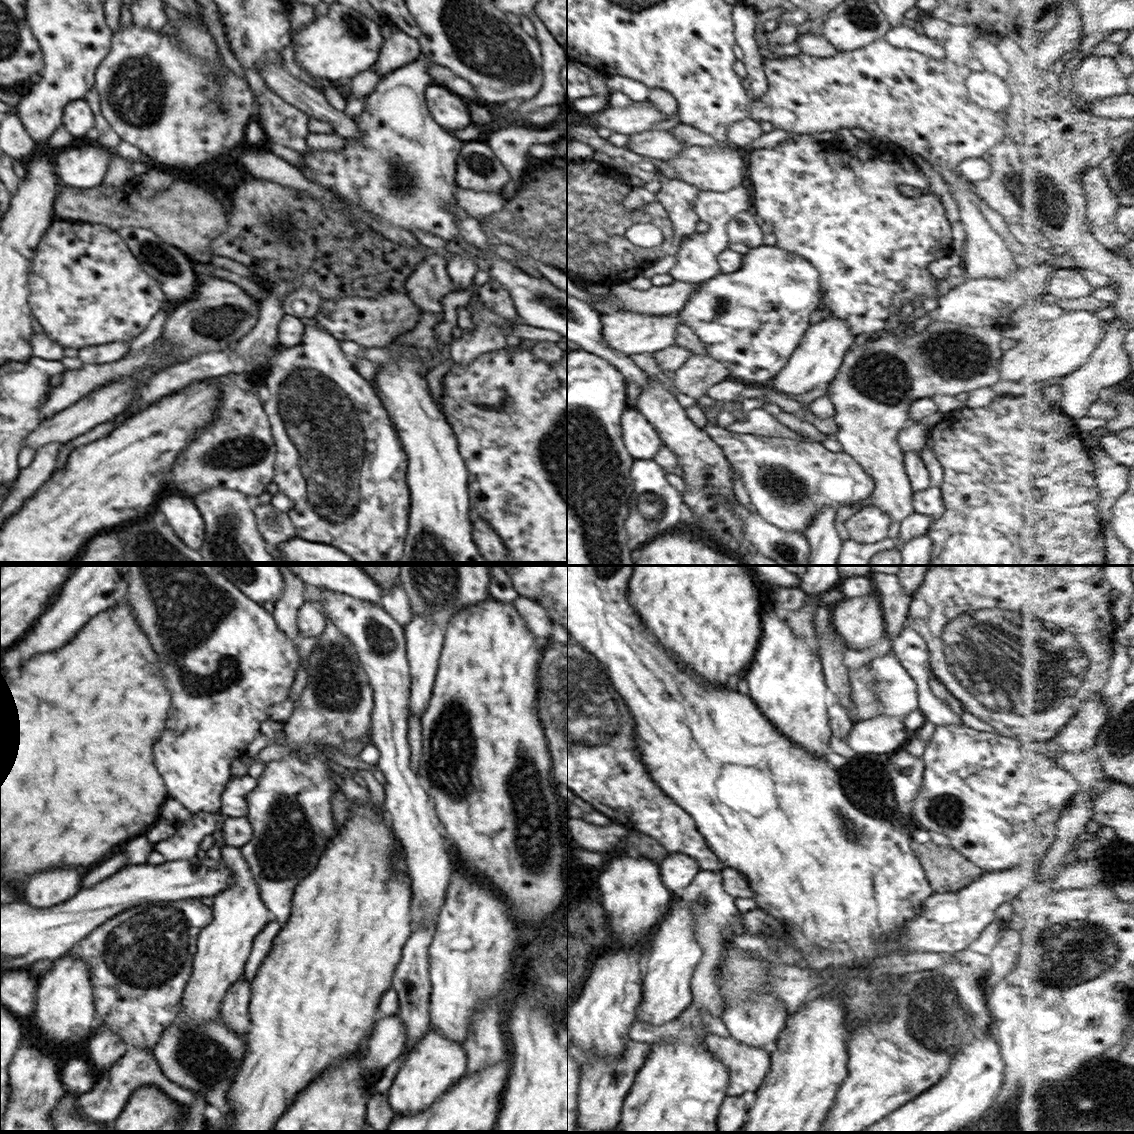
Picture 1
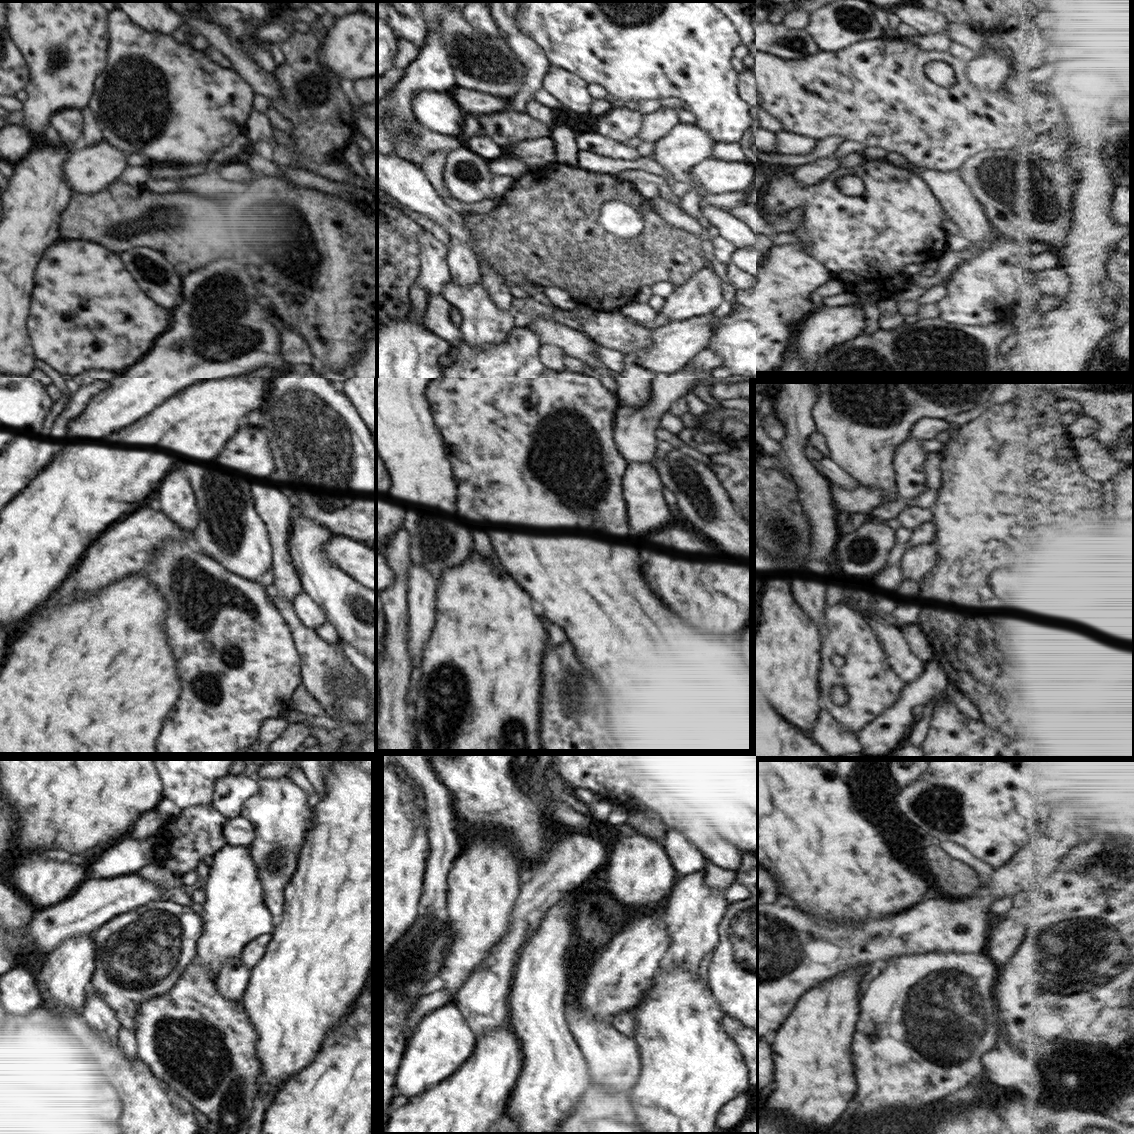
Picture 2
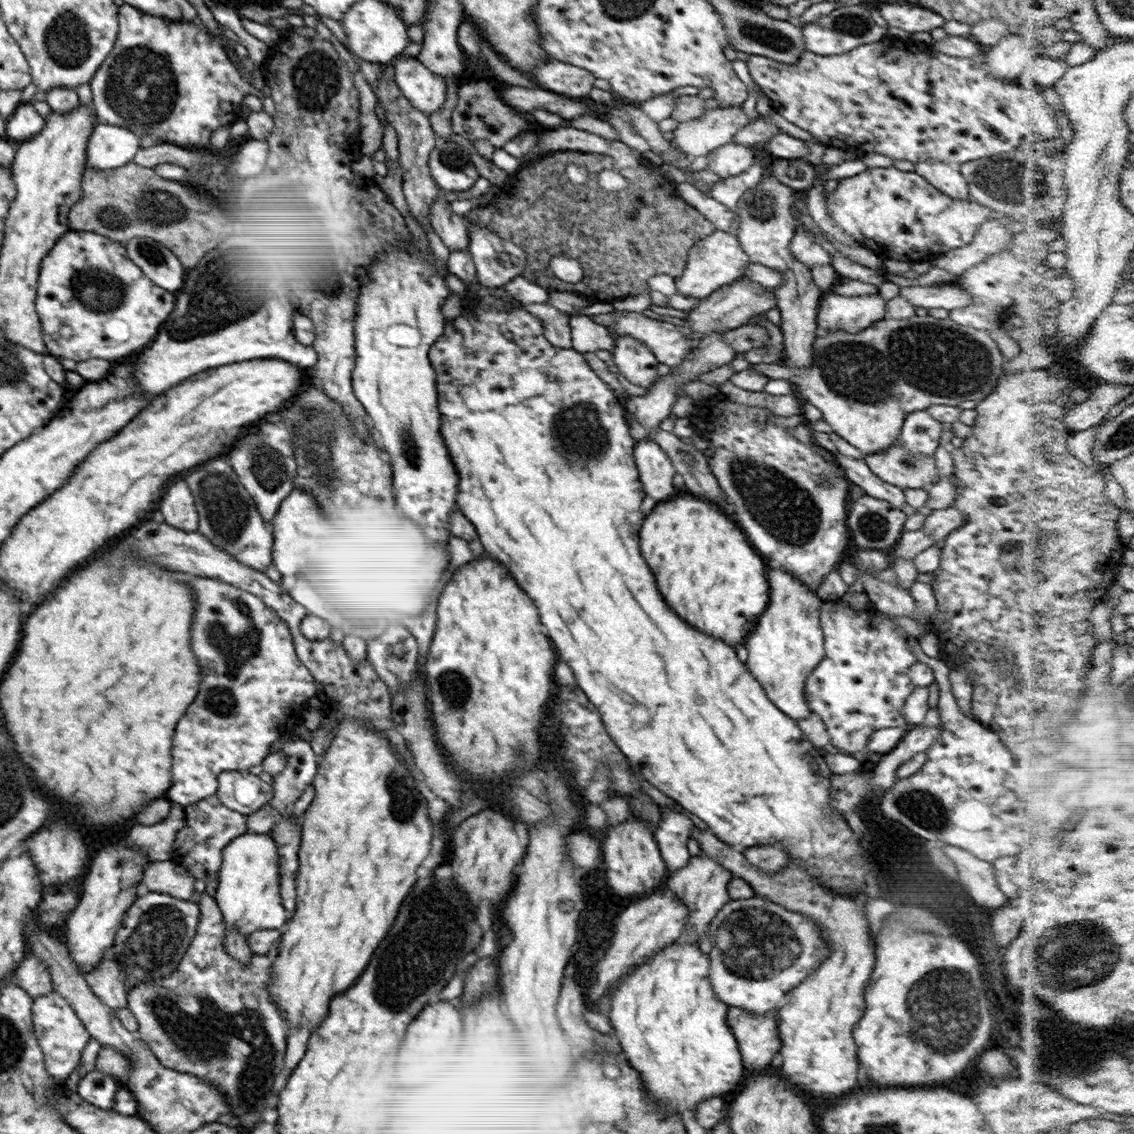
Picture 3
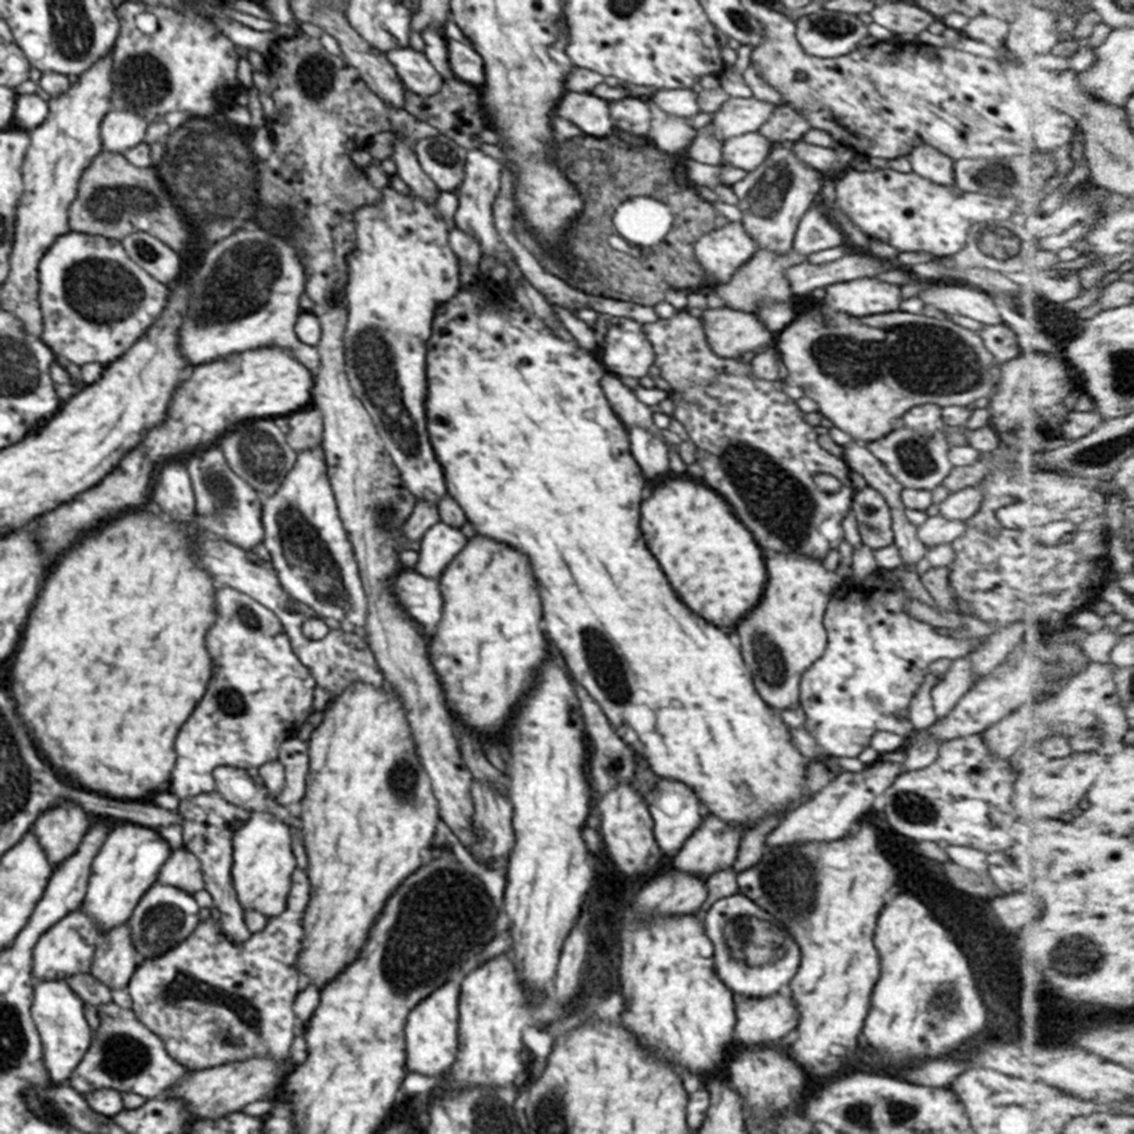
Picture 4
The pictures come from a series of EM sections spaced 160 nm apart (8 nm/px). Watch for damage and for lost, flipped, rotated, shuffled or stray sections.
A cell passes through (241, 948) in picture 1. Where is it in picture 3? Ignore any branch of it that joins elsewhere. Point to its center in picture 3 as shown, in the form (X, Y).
(248, 893)

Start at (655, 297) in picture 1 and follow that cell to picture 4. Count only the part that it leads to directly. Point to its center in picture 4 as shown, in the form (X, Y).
(722, 253)

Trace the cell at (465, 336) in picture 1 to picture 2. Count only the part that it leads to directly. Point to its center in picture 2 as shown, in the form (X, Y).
(483, 324)

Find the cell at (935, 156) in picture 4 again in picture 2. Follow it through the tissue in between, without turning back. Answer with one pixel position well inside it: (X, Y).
(955, 194)

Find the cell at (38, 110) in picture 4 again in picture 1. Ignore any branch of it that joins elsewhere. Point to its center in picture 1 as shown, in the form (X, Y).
(13, 138)

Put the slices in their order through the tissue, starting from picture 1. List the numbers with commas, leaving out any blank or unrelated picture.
1, 2, 3, 4

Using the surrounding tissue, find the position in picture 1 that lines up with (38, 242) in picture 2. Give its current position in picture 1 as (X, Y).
(42, 224)

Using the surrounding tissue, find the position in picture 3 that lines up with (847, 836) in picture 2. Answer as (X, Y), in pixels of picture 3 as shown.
(844, 836)

